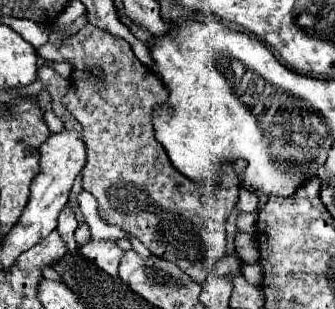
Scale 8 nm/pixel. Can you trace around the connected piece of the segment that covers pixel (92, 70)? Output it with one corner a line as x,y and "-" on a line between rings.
86,24
78,34
64,40
62,46
38,46
36,54
48,62
70,62
70,90
62,98
62,106
82,124
82,138
88,146
88,164
82,170
82,188
90,192
98,202
98,216
106,224
120,226
130,236
138,238
154,256
176,264
180,270
190,274
194,282
202,284
216,260
226,256
226,234
224,224
238,202
238,182
232,168
224,168
218,178
216,188
200,186
180,172
176,172
164,152
164,148
154,138
154,128
150,124
150,114
154,106
162,106
168,98
164,84
156,74
140,64
140,60
130,50
130,44
116,38
92,24

